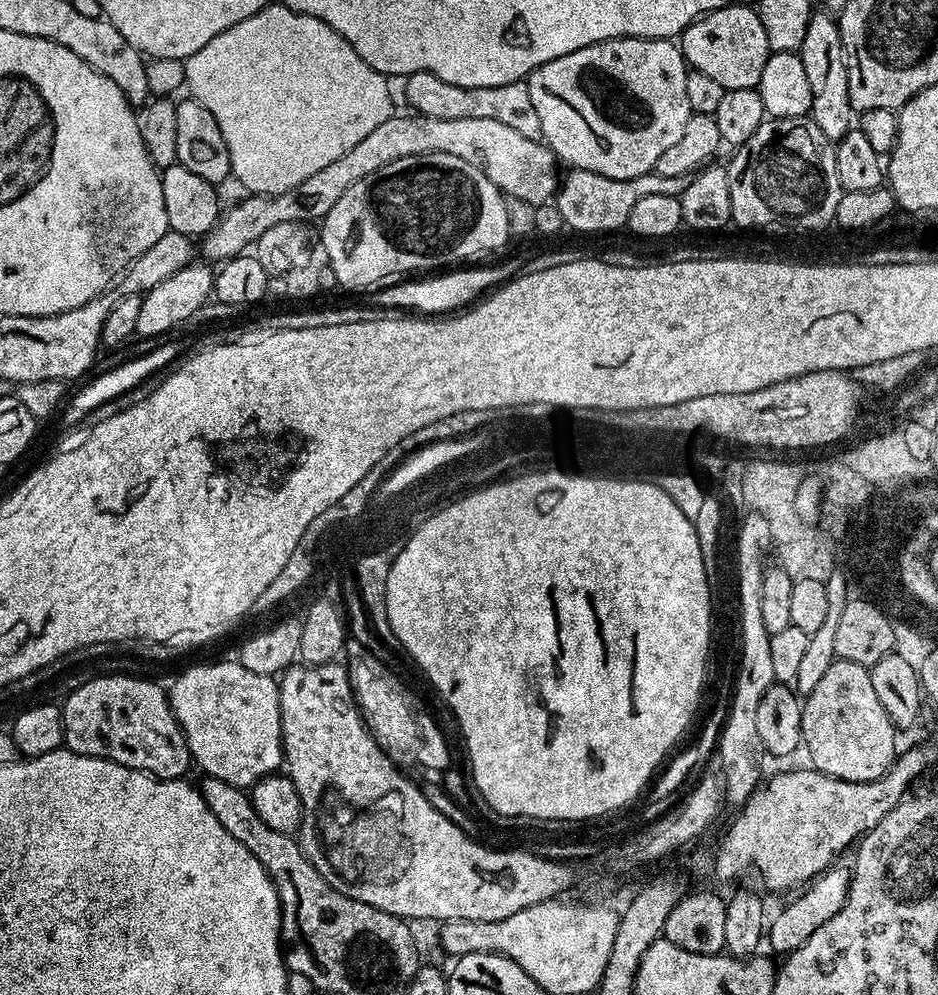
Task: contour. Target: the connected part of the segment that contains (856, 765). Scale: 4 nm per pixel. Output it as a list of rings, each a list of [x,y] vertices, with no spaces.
[[[833,661],[830,670],[826,670],[826,675],[818,681],[818,686],[814,686],[812,693],[803,701],[802,734],[803,747],[808,747],[808,756],[812,759],[811,767],[839,780],[870,782],[883,776],[898,755],[897,729],[890,722],[886,710],[882,710],[882,702],[878,702],[878,697],[874,695],[868,668],[858,662]]]

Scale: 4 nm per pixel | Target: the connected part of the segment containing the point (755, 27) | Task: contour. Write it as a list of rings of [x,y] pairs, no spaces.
[[[740,2],[701,16],[680,33],[678,47],[691,71],[714,78],[725,90],[756,88],[762,78],[762,66],[766,66],[770,55],[766,30],[762,30],[755,7],[748,5],[747,8]]]

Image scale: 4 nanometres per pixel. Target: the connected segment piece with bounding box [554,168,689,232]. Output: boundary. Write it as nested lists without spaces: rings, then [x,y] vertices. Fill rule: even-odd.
[[[572,168],[569,173],[569,176],[567,173],[563,177],[554,203],[561,212],[565,225],[576,232],[612,232],[615,228],[623,229],[630,218],[630,210],[634,210],[641,198],[647,198],[650,194],[679,197],[686,190],[689,181],[687,176],[664,178],[654,170],[629,180],[606,178],[602,174],[581,168]]]

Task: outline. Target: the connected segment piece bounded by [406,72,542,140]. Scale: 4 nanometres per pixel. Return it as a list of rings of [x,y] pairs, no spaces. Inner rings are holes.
[[[415,72],[407,78],[406,102],[413,113],[430,118],[494,118],[494,122],[502,122],[518,130],[522,138],[540,140],[542,137],[542,121],[534,111],[534,101],[524,80],[510,82],[506,86],[467,88],[442,82],[438,74],[429,72]]]

